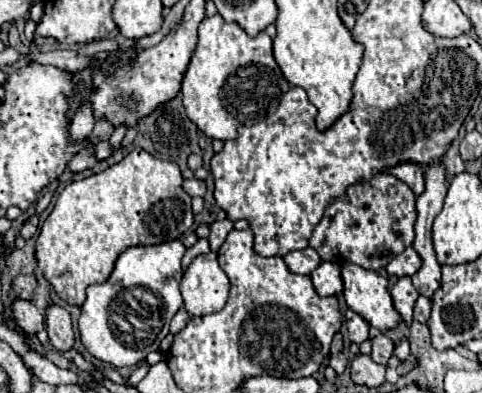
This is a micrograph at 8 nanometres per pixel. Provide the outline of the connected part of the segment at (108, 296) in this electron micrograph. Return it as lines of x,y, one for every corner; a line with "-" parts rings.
181,240
127,248
117,258
109,280
87,288
87,300
81,306
79,332
85,348
97,360
115,368
135,366
143,362
149,352
159,350
161,340
169,334
171,318
183,306
179,292
183,254
185,246

